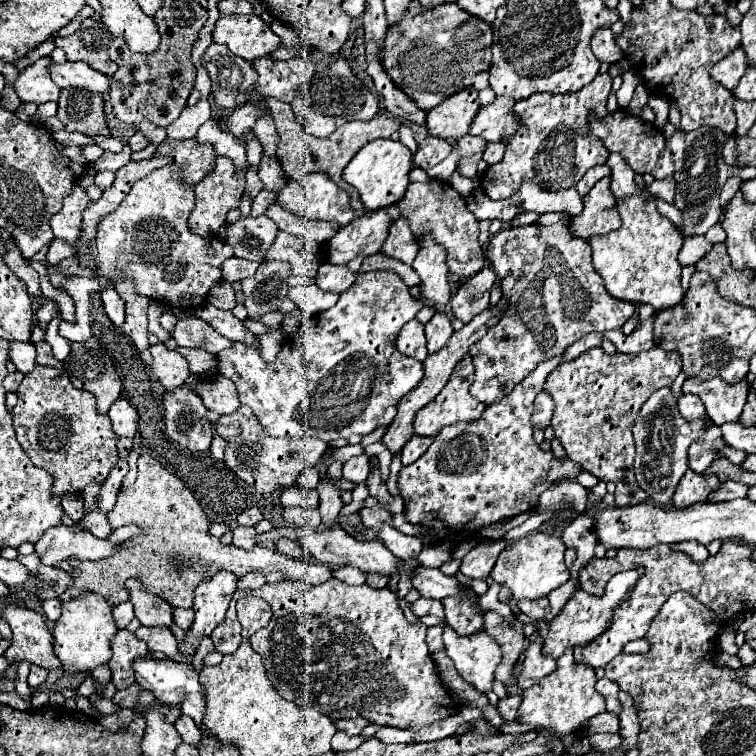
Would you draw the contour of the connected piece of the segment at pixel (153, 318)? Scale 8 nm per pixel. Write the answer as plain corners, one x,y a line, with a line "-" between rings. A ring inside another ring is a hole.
151,302
147,310
148,330
151,331
151,333
155,333
155,335
159,337
159,341
161,341
161,343
165,343
165,341
171,337
171,333
169,333
169,331
165,331
165,329
159,325
159,317
161,315
161,307

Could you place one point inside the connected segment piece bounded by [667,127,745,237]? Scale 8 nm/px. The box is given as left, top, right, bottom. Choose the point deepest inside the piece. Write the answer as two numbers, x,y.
700,172

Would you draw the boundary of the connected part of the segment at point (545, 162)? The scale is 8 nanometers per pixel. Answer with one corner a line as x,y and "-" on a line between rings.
605,73
605,75
597,75
587,87
579,89
575,95
545,95
545,93
535,93
531,95
529,99
523,99
523,101
517,101
513,111
515,115
519,115
519,127
517,131
511,135
513,139
507,139
505,141
505,157
487,167
487,171
483,173
481,177
481,187
483,191
499,201
499,199
505,199
505,197
511,197
519,185
523,181
533,181
537,185
543,185
547,187
549,191
557,191
561,187
575,187
581,177
585,175
587,169
595,167
595,165
603,165
607,163
607,157
609,157
609,151
603,147
601,139
597,139
595,135
591,135
591,129
589,129
589,115
593,113
597,119
603,119
607,115
607,97
609,97
609,91
611,91
611,75

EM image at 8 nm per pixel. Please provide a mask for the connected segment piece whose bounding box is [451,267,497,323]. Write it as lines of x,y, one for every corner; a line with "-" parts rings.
483,267
481,273
467,281
467,287
459,287
457,295
451,299
453,315
463,323
469,323
477,313
485,311
489,307
489,293
495,279
497,275
489,267

